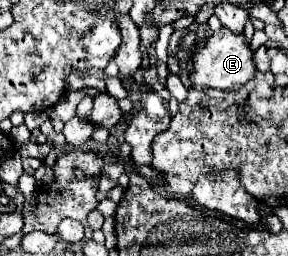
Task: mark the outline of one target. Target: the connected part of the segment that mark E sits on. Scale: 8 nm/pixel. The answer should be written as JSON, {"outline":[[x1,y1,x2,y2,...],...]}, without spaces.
{"outline":[[225,27,213,33,213,37,207,41,205,47,195,51,195,59,191,59,191,65,193,65,193,71,189,75,189,83,193,89,199,89,199,91,207,91,207,89,237,91,249,79,253,79,253,73,255,73,253,51,249,49,245,35,235,35]]}

